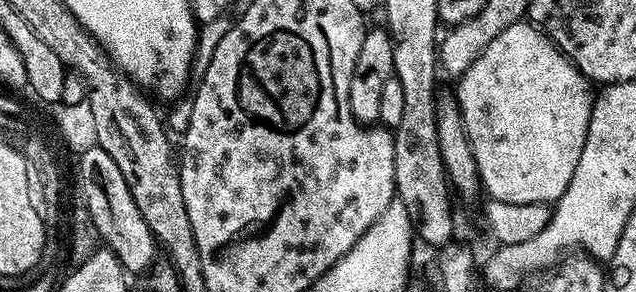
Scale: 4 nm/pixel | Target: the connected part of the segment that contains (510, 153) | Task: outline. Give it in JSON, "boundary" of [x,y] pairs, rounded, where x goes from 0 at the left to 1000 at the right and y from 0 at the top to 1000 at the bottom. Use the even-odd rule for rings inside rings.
{"boundary":[[[816,72],[792,99],[789,113],[759,178],[748,195],[748,209],[719,274],[720,370],[726,377],[726,411],[736,455],[736,483],[742,524],[748,538],[752,568],[752,610],[764,668],[772,682],[785,682],[805,695],[858,695],[869,699],[893,647],[893,620],[899,620],[899,592],[906,579],[906,551],[912,551],[912,524],[918,510],[918,483],[925,455],[925,414],[928,411],[928,377],[934,366],[929,288],[909,247],[903,212],[874,158],[860,123],[858,110],[847,99],[832,72]]]}

